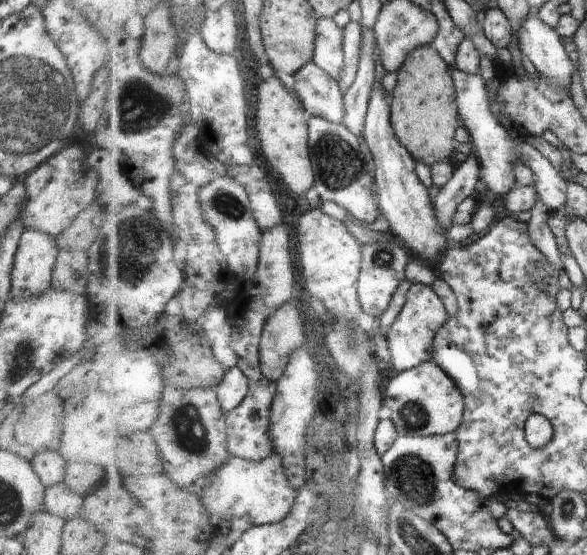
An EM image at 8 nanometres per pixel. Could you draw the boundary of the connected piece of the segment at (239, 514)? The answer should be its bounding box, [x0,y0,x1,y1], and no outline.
[204,453,298,532]

